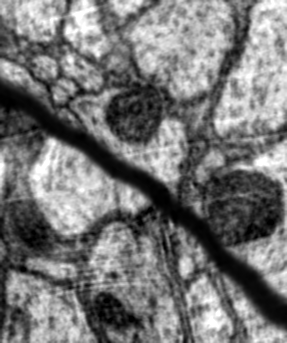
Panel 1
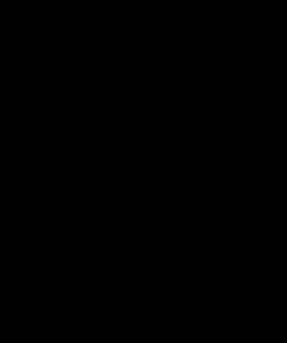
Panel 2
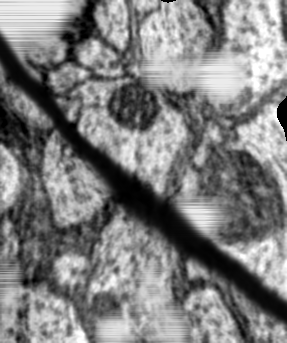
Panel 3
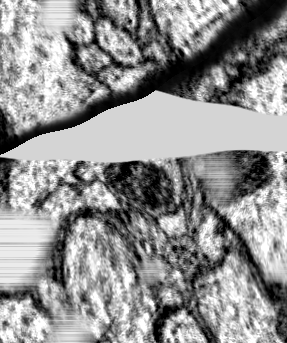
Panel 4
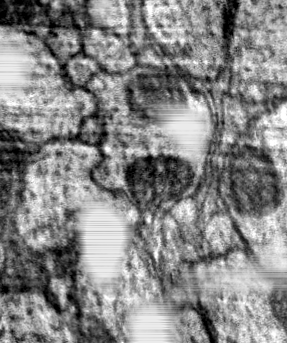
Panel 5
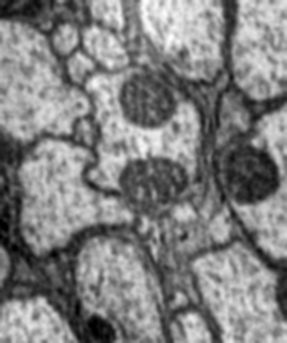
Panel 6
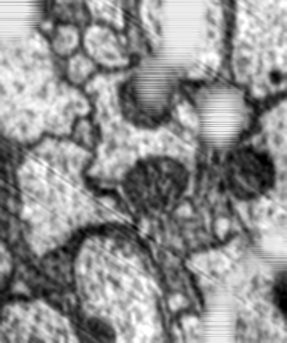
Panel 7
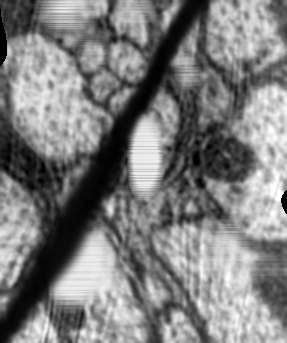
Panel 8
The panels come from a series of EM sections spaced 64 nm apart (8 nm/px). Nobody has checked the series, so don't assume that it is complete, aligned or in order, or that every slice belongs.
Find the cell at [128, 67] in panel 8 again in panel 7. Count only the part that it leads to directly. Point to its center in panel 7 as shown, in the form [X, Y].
[100, 43]

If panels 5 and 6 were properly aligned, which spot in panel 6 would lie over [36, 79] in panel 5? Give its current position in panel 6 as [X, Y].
[34, 74]

